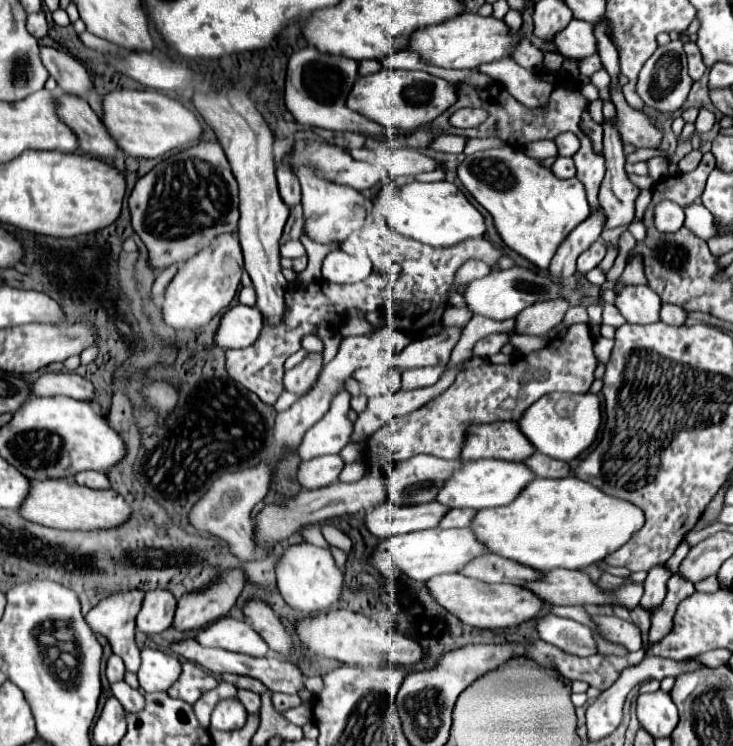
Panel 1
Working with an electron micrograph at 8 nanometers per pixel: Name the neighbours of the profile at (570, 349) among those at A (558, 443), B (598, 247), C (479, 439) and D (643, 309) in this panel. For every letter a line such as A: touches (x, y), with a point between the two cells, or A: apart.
A: touches (545, 395)
B: apart
C: touches (480, 424)
D: apart

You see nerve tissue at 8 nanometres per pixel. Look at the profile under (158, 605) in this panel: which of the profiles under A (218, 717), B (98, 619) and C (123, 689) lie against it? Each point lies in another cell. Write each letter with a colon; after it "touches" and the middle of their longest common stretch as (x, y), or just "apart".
A: apart
B: touches (138, 611)
C: apart

